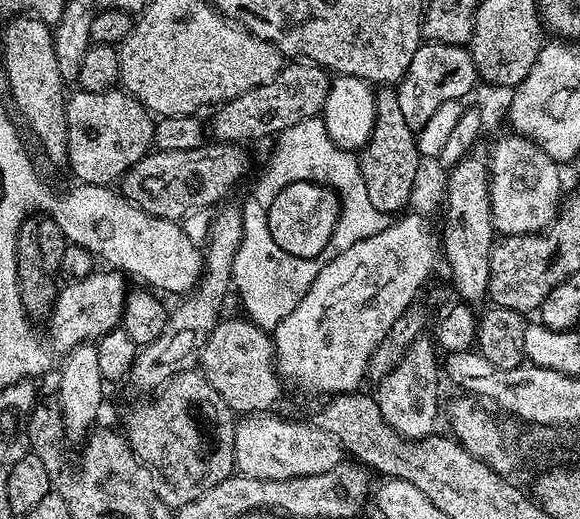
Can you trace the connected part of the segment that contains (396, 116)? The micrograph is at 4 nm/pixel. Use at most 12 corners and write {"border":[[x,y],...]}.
{"border":[[398,90],[375,91],[375,124],[358,156],[384,213],[410,204],[421,156]]}

